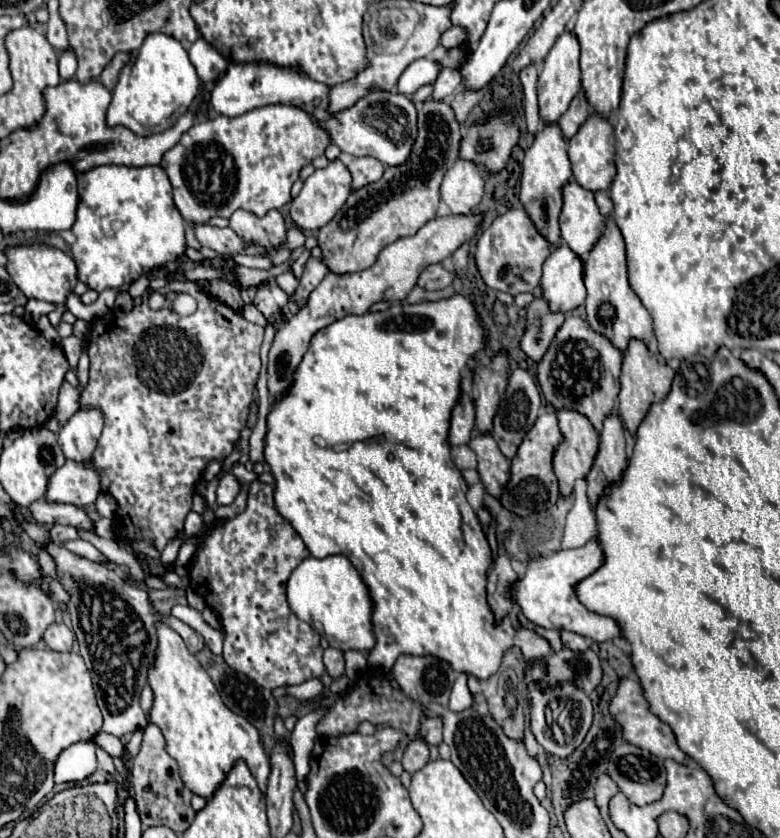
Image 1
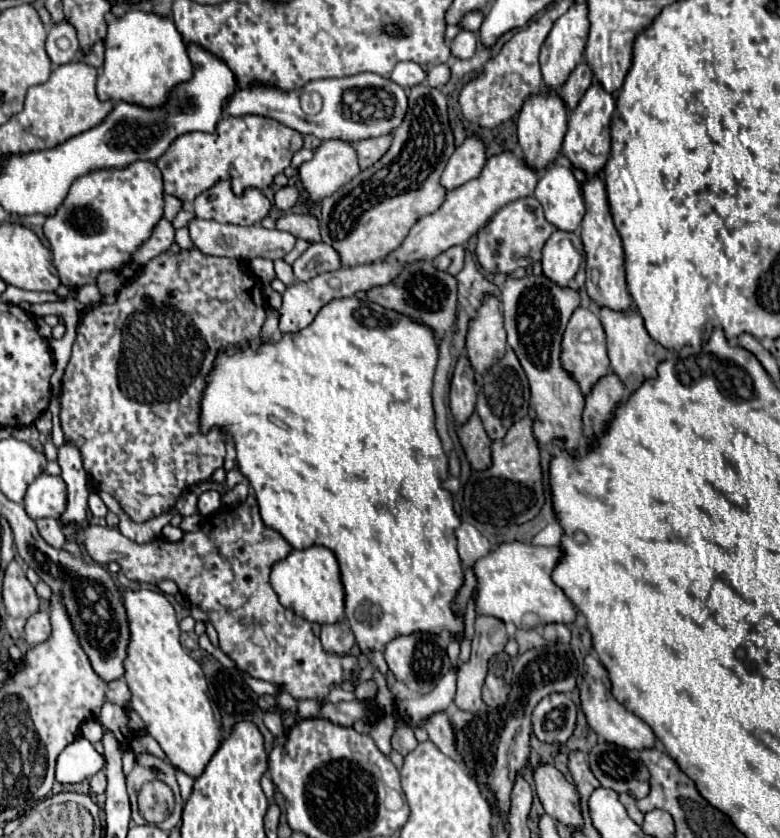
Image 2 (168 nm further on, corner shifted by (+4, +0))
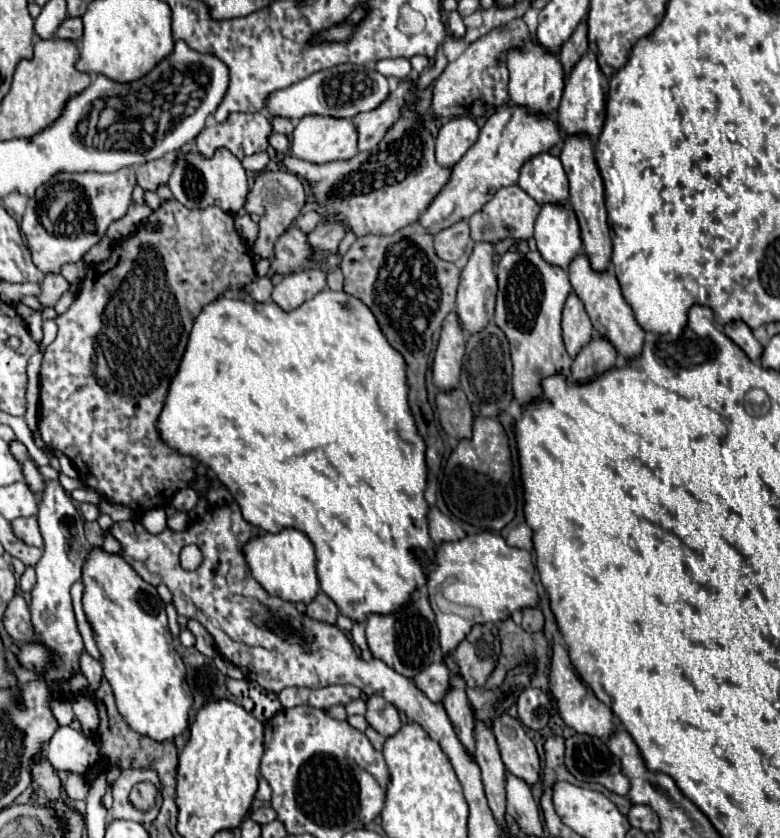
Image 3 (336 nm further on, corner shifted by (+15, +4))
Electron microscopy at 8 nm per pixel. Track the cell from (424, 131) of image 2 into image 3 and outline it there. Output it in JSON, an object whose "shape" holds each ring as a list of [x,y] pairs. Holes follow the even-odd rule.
{"shape":[[[440,52],[436,56],[436,64],[426,68],[422,74],[414,76],[414,92],[416,98],[404,104],[400,118],[380,140],[378,148],[368,152],[358,152],[348,162],[332,162],[324,166],[316,166],[294,156],[284,158],[284,166],[288,172],[302,176],[308,182],[308,190],[318,202],[318,214],[322,222],[340,224],[346,232],[354,236],[392,236],[400,228],[414,224],[418,216],[428,208],[434,196],[442,190],[442,186],[450,178],[450,170],[444,170],[434,160],[434,136],[424,128],[420,114],[414,110],[420,100],[422,90],[426,90],[438,72],[446,68],[446,58]]]}

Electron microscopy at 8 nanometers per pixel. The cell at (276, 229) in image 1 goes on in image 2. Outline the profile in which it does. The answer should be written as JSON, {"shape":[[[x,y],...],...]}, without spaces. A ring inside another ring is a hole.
{"shape":[[[217,180],[193,200],[197,218],[237,226],[251,226],[269,214],[271,202],[259,188],[245,188],[241,196],[231,190],[231,180]]]}

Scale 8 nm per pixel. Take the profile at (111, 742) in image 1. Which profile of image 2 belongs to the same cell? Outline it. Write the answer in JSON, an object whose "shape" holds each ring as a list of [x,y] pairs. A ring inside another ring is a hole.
{"shape":[[[85,720],[81,724],[81,734],[89,740],[89,742],[99,742],[101,740],[101,724],[97,720]]]}

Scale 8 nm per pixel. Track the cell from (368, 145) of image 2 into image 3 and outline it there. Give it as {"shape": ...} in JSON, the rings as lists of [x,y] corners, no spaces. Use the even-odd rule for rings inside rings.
{"shape":[[[404,82],[404,84],[398,86],[396,92],[390,92],[388,100],[382,102],[376,110],[362,112],[354,118],[356,132],[358,132],[358,150],[360,152],[366,152],[368,148],[374,148],[384,138],[388,128],[400,116],[400,108],[404,106],[404,102],[412,96],[414,96],[412,84]]]}

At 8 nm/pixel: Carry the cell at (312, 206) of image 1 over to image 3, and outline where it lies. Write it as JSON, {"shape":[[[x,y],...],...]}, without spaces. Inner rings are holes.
{"shape":[[[306,116],[302,118],[292,132],[292,156],[312,162],[312,164],[328,164],[336,160],[350,160],[358,154],[356,148],[356,128],[352,120],[336,120],[328,116]]]}

